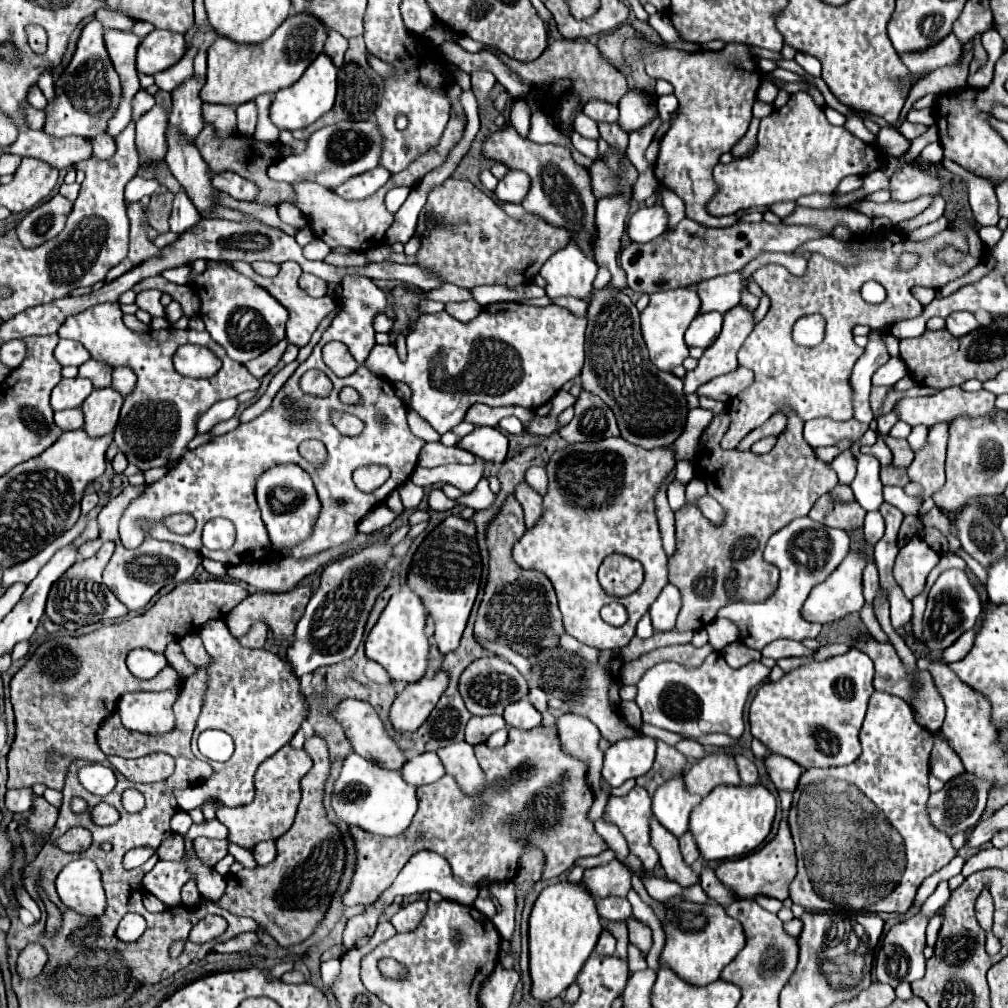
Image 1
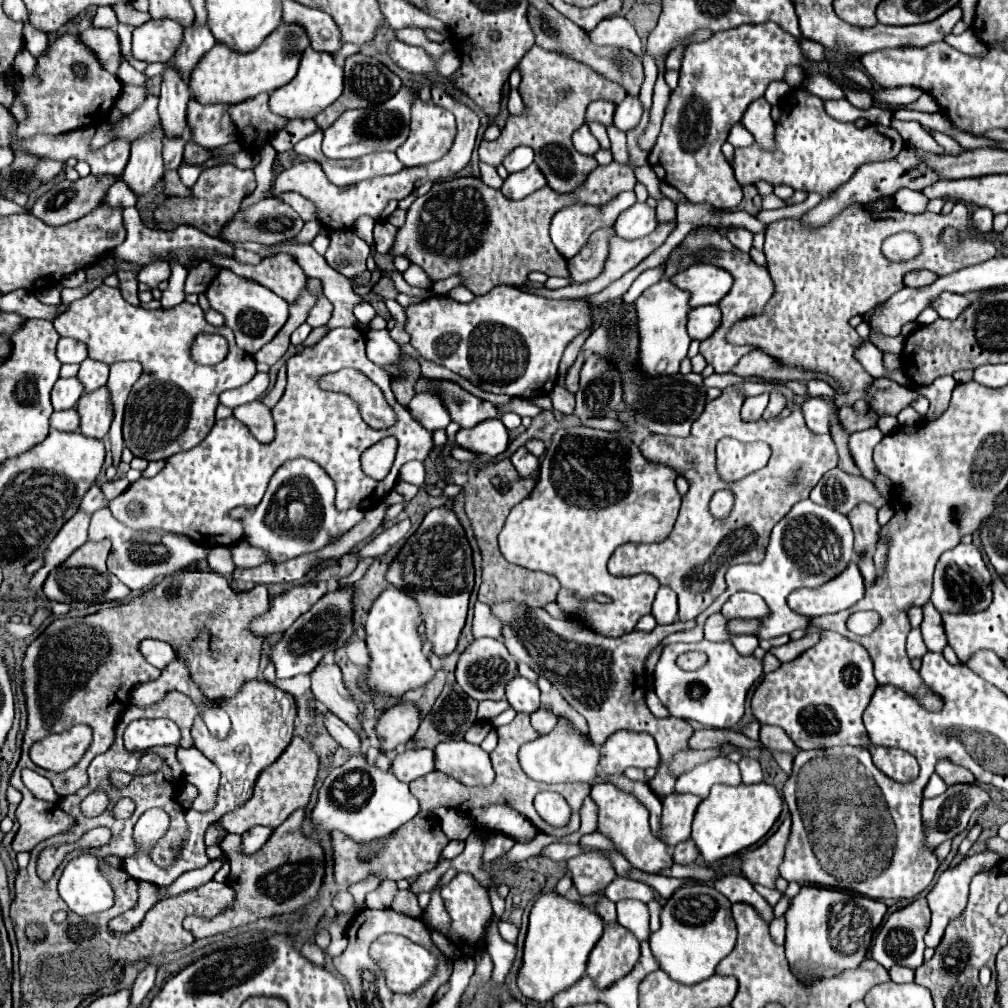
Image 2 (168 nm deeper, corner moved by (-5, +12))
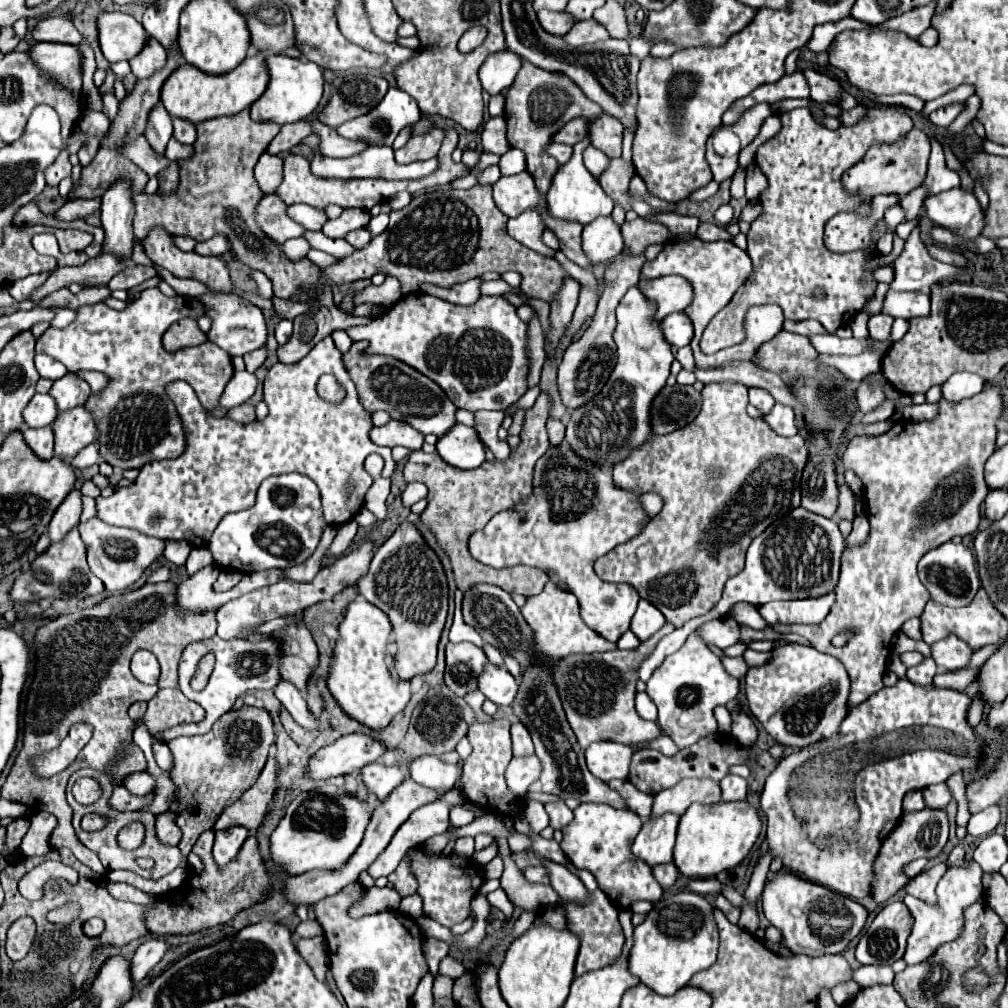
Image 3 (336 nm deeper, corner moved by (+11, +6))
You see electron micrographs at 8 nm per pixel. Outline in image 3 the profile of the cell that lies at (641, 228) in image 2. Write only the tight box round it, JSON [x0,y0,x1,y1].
[582,216,624,266]

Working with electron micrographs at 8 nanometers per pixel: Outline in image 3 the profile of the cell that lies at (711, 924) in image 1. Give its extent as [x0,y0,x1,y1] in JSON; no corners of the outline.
[628,892,718,996]

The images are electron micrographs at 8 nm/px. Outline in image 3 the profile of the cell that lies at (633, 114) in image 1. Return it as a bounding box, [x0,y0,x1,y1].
[590,114,624,158]

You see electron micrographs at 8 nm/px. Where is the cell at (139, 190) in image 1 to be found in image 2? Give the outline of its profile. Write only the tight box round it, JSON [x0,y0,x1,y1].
[164,138,184,170]

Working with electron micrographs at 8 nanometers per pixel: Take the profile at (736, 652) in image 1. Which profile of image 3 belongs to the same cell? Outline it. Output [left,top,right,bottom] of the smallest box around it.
[702,618,740,648]

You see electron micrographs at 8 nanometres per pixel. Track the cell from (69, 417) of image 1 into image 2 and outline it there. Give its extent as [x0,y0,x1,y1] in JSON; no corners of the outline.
[50,408,80,432]

